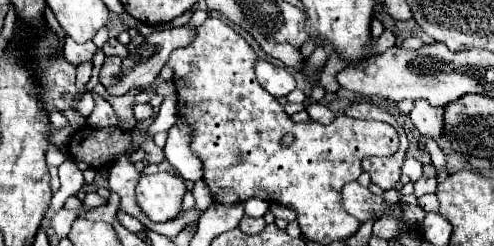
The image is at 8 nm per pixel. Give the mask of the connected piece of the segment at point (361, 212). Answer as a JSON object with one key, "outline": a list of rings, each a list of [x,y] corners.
{"outline":[[[351,181],[343,187],[343,207],[349,215],[357,217],[361,223],[365,223],[371,217],[381,217],[385,213],[395,213],[401,219],[401,213],[397,205],[385,205],[381,197],[373,195],[367,187],[361,187],[357,181]]]}

